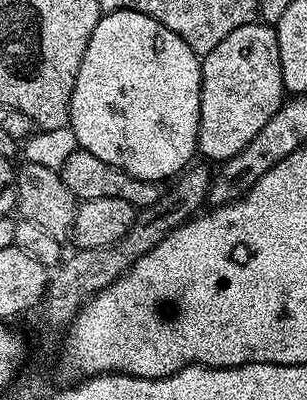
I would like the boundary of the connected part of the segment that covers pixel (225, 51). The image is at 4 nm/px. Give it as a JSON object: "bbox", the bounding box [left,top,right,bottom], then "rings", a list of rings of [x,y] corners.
{"bbox":[199,21,285,165],"rings":[[[256,21],[241,25],[241,29],[233,29],[217,49],[202,56],[201,66],[201,109],[199,110],[199,146],[200,156],[212,159],[215,165],[222,164],[224,159],[232,159],[261,129],[269,122],[269,117],[277,113],[277,109],[285,102],[283,78],[281,77],[281,49],[277,45],[277,33],[270,23]]]}

